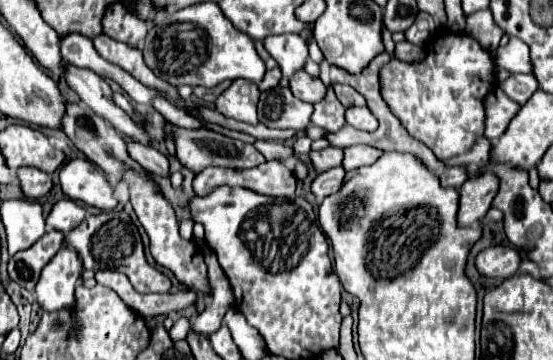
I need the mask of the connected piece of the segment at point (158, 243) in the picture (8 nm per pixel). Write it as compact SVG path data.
M126 171L124 173L124 181L130 189L130 201L134 205L134 211L142 223L142 227L146 229L148 237L150 237L150 253L152 257L168 267L180 283L188 285L190 289L196 289L200 293L210 293L210 283L206 277L206 263L204 263L204 255L200 251L200 247L194 241L184 241L178 233L178 221L174 215L174 209L170 207L170 203L166 201L166 197L158 191L156 181L148 179L148 177L140 177L140 173L136 171Z

